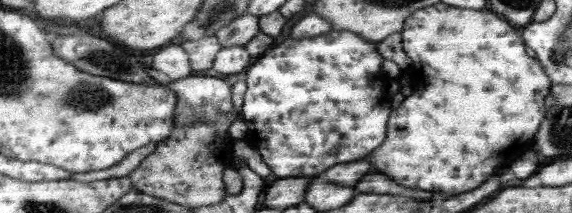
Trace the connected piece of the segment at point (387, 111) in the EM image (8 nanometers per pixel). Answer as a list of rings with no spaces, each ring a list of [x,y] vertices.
[[[332,29],[328,34],[312,38],[294,39],[289,36],[281,44],[271,47],[266,53],[255,58],[244,72],[246,73],[248,89],[245,92],[245,104],[239,108],[241,118],[246,122],[252,141],[259,147],[258,152],[260,152],[264,162],[280,179],[322,177],[325,170],[333,168],[334,165],[366,159],[370,153],[380,148],[380,144],[384,144],[385,138],[388,136],[389,117],[392,116],[393,110],[390,108],[390,102],[386,96],[386,88],[392,82],[392,78],[388,78],[382,72],[382,54],[377,50],[377,43],[368,42],[359,34],[354,34],[349,30]]]

